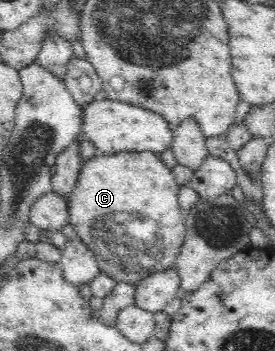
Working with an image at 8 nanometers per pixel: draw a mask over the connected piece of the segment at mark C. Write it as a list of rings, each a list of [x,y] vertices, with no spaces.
[[[122,151],[98,154],[85,161],[80,169],[77,185],[67,196],[69,223],[86,248],[93,251],[98,272],[114,278],[116,283],[136,285],[146,277],[168,270],[175,262],[185,241],[185,217],[178,203],[178,190],[172,169],[164,165],[157,153]]]

